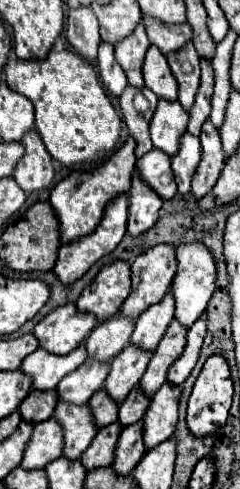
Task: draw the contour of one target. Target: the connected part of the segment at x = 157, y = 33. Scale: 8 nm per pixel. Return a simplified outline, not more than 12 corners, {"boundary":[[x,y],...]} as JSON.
{"boundary":[[144,18],[146,34],[164,56],[192,40],[190,24],[164,26]]}

